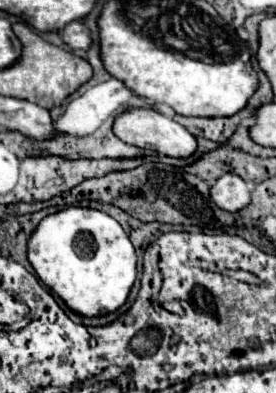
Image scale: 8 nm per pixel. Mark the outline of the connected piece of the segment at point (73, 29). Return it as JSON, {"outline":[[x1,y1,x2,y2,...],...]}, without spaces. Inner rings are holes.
{"outline":[[72,21,68,23,62,31,60,31,60,37,62,41,70,47,70,49,80,49,80,51,86,51,90,47,90,35,88,35,88,29,82,21]]}

